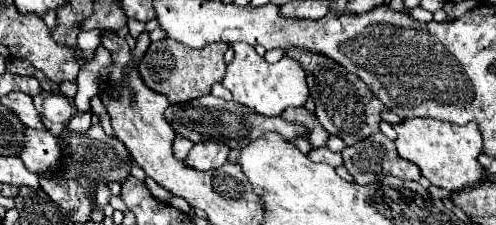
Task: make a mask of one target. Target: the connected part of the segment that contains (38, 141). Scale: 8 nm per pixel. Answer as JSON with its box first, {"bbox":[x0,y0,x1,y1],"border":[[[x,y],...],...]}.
{"bbox":[20,127,60,175],"border":[[[26,127],[26,143],[20,151],[20,159],[28,171],[36,175],[50,175],[60,167],[60,143],[48,131],[36,131]]]}

